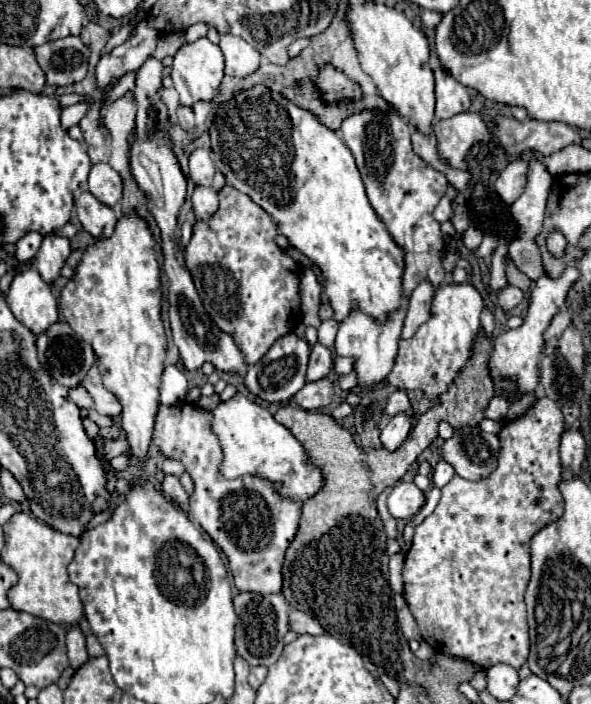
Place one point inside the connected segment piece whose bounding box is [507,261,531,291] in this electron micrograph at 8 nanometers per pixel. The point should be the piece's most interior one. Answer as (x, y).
(514, 277)

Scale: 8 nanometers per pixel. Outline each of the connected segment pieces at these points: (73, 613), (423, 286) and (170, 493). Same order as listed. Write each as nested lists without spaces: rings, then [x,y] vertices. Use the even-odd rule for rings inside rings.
[[[15,513],[5,525],[5,547],[1,551],[3,563],[13,567],[19,575],[19,583],[9,591],[9,601],[17,611],[43,617],[63,627],[77,627],[83,619],[83,603],[77,587],[69,581],[67,567],[75,557],[79,541],[71,535],[51,529],[47,523],[27,513]]]
[[[425,279],[423,283],[419,283],[419,287],[415,287],[415,291],[409,297],[409,309],[407,309],[407,317],[401,333],[403,339],[409,339],[431,317],[433,295],[435,295],[435,287]]]
[[[165,475],[163,483],[161,483],[161,491],[163,491],[163,495],[165,495],[165,497],[171,497],[177,505],[187,507],[189,497],[185,495],[185,491],[183,491],[183,487],[181,487],[179,477],[175,477],[175,475]]]

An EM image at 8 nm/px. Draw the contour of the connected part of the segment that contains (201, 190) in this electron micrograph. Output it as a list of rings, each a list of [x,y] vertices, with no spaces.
[[[195,187],[193,211],[197,221],[207,221],[217,211],[217,193],[211,187]]]

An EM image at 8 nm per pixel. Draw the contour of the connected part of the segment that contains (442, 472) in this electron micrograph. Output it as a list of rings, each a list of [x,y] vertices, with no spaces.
[[[439,461],[435,467],[433,467],[433,475],[431,475],[431,479],[433,479],[433,483],[435,483],[435,487],[445,487],[451,479],[453,479],[453,475],[455,475],[455,469],[447,463],[447,461]]]

